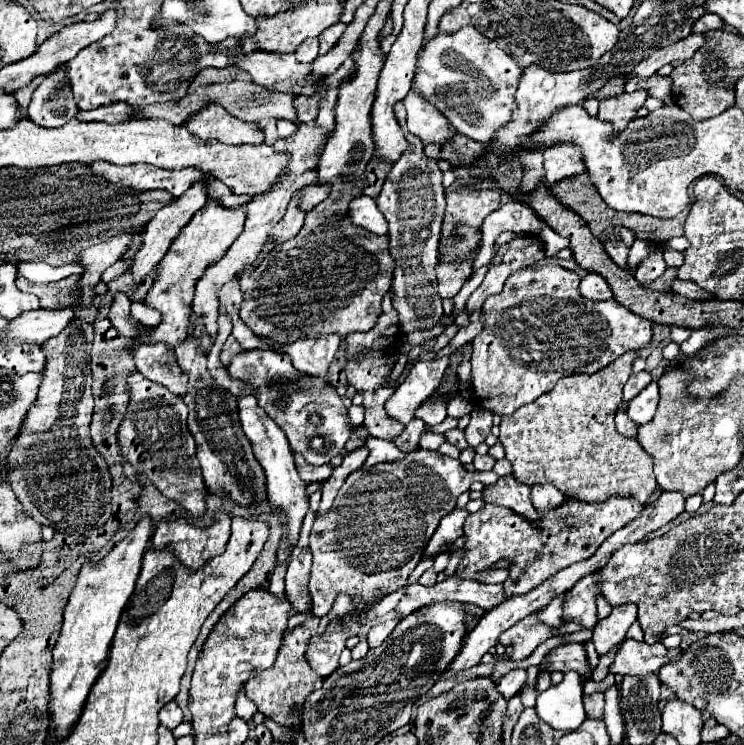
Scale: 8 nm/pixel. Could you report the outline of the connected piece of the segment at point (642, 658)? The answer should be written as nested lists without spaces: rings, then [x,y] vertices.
[[[626,638],[618,650],[614,664],[608,668],[612,674],[634,674],[634,676],[646,676],[646,674],[658,674],[662,664],[672,662],[672,658],[678,658],[682,654],[682,648],[664,648],[662,642],[656,642],[654,646],[646,642],[638,642],[632,638]]]

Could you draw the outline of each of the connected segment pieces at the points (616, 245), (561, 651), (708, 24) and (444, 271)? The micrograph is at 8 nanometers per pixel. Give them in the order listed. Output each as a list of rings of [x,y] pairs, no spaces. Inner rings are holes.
[[[608,228],[604,230],[602,246],[608,252],[608,256],[614,260],[614,264],[618,264],[622,270],[630,270],[628,252],[634,240],[636,240],[636,234],[628,228]]]
[[[562,644],[556,646],[550,652],[550,664],[548,670],[560,670],[560,672],[568,672],[574,670],[580,676],[584,676],[586,680],[590,680],[590,662],[586,656],[586,650],[582,644]]]
[[[704,14],[702,18],[698,18],[698,22],[694,22],[694,32],[706,32],[706,30],[722,30],[724,22],[718,14]]]
[[[440,262],[436,268],[436,274],[438,274],[438,294],[442,298],[454,298],[462,288],[462,284],[472,274],[472,264],[464,262],[460,266],[450,266]]]

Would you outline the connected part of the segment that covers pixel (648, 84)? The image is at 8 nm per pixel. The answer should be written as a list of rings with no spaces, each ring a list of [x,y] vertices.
[[[654,74],[654,78],[628,78],[626,92],[634,92],[634,90],[640,90],[640,88],[646,88],[652,98],[666,100],[670,96],[672,78],[660,76],[660,74]]]

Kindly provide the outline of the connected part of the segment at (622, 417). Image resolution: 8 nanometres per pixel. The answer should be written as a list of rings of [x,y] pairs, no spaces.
[[[622,402],[622,406],[618,406],[616,410],[616,426],[622,436],[636,436],[636,424],[626,414],[626,402]]]

